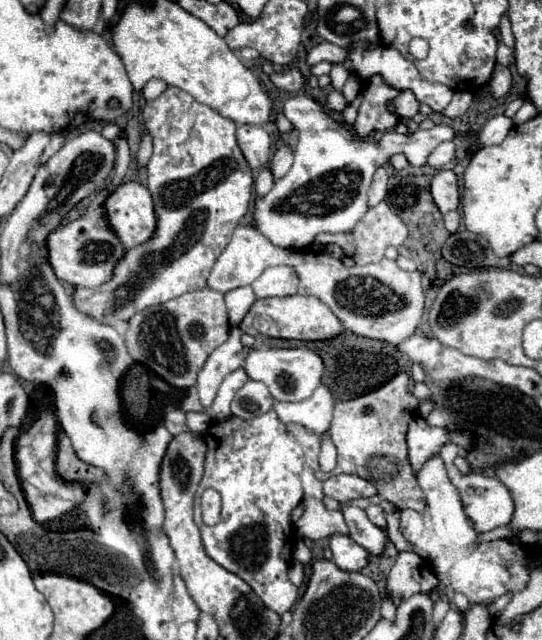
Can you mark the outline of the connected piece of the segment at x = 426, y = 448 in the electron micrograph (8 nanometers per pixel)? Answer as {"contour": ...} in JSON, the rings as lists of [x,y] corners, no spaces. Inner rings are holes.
{"contour":[[[411,419],[407,429],[407,447],[409,447],[409,463],[413,471],[419,471],[419,467],[445,443],[457,443],[461,447],[471,447],[471,435],[463,435],[461,431],[445,431],[439,427],[427,425],[425,419]]]}

